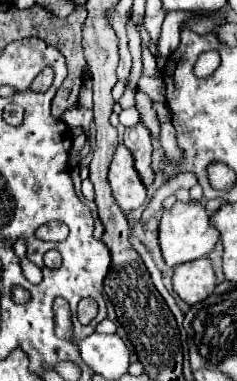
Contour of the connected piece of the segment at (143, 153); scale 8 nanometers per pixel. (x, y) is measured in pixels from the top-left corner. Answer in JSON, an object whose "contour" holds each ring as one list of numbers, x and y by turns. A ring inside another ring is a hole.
{"contour":[[140,123,134,129,126,129,124,145,130,149,134,157,134,167,144,183,144,187,150,187,154,183,154,171,150,167,150,155,152,155,152,141,148,129]]}

